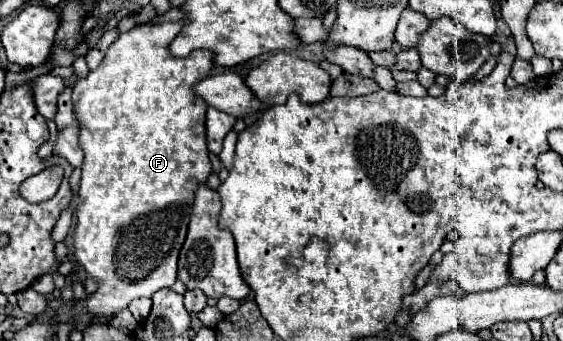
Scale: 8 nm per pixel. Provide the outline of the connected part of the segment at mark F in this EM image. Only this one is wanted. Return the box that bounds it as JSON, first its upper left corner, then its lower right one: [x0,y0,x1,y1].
[72,21,214,317]

